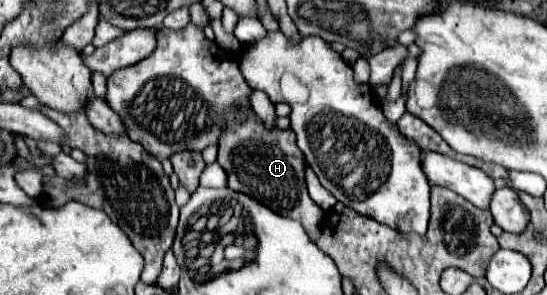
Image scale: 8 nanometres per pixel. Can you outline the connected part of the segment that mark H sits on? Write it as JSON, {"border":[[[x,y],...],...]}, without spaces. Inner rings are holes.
{"border":[[[250,111],[244,123],[228,123],[220,137],[218,163],[228,173],[230,189],[250,195],[278,215],[300,221],[314,243],[320,239],[320,223],[324,211],[310,199],[306,191],[304,155],[296,145],[296,135],[292,129],[266,129],[256,113]]]}

